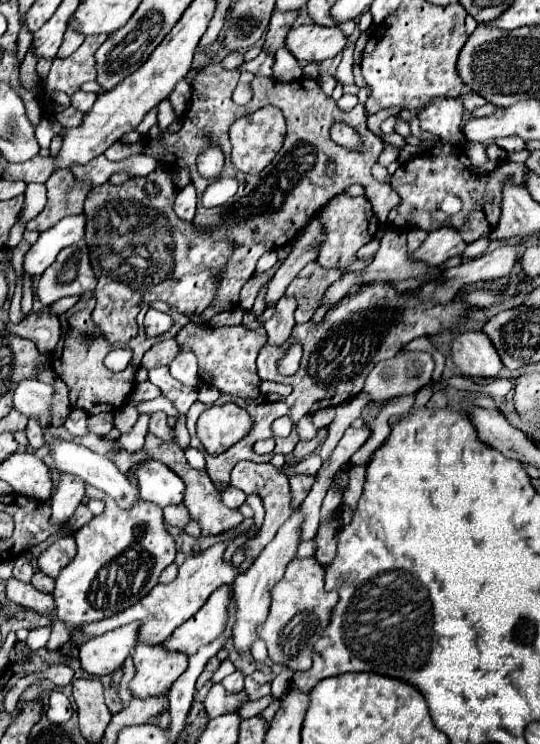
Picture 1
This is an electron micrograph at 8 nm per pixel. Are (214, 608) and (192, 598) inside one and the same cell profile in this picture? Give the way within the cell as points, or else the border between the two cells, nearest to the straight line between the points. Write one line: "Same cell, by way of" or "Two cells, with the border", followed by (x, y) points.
Two cells, with the border (173, 633), (173, 631), (177, 630), (177, 627), (192, 619), (193, 615), (196, 615), (197, 611), (203, 608), (203, 605), (219, 587), (232, 584)

